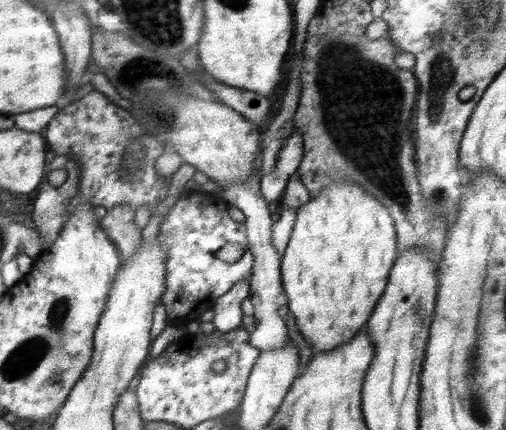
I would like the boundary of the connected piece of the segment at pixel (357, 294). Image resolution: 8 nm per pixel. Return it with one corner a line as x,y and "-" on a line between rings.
338,179
324,187
317,196
311,197
309,202
297,207
296,220
285,248
281,260
281,283
285,295
287,295
287,306
296,318
296,325
301,331
301,335
305,337
305,341
315,347
317,351
331,351
333,347
339,347
341,343
347,343
349,339
353,339
353,335
357,335
357,331
366,325
369,315
373,313
374,307
377,305
378,299
381,299
385,291
388,275
398,256
396,246
396,224
390,216
389,210
371,196
363,187
353,183
351,179

